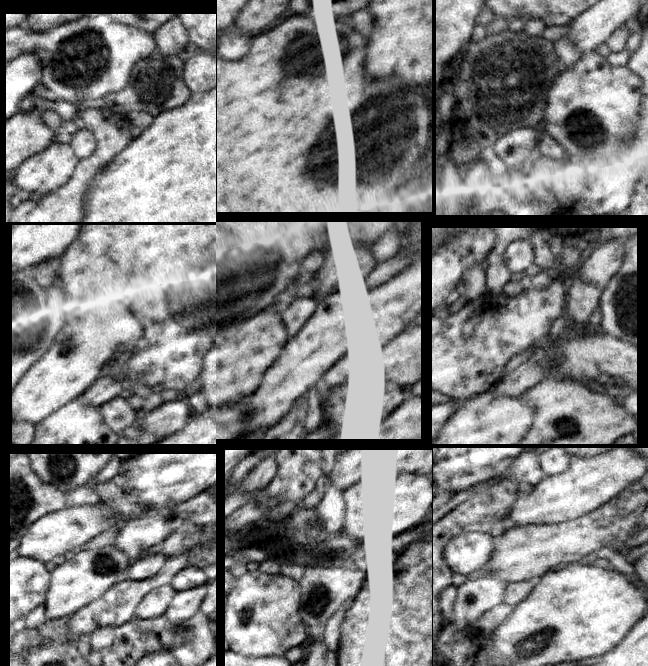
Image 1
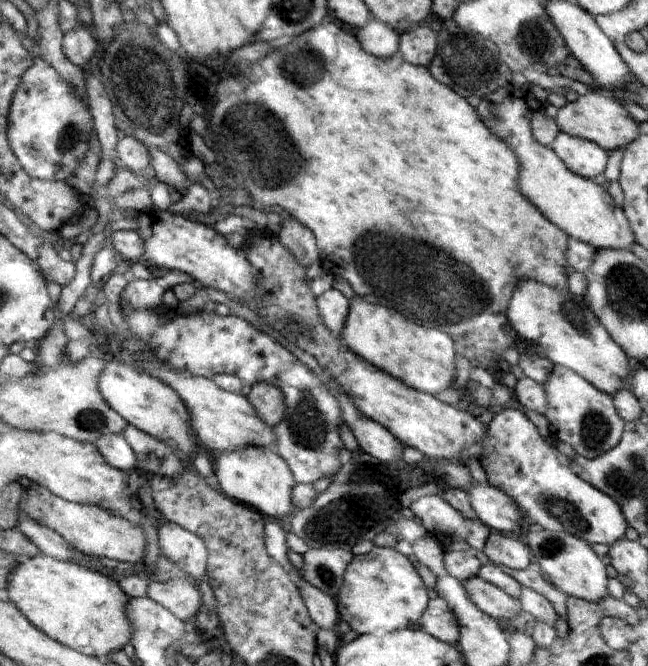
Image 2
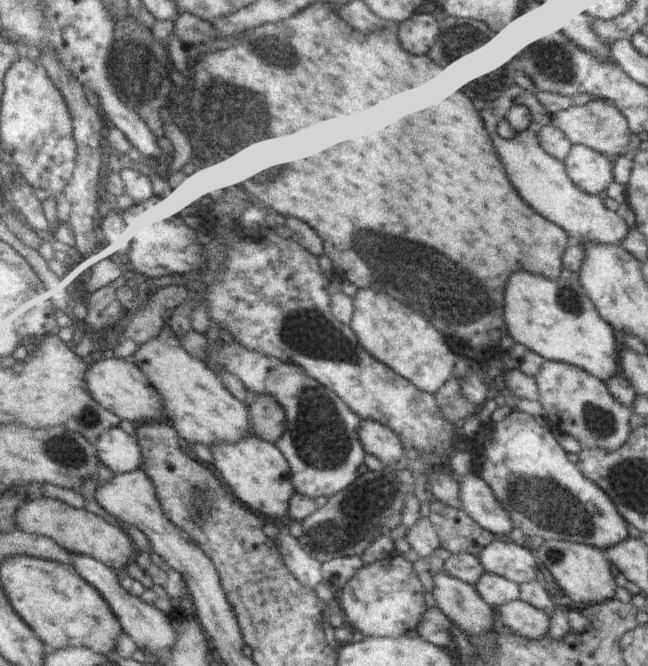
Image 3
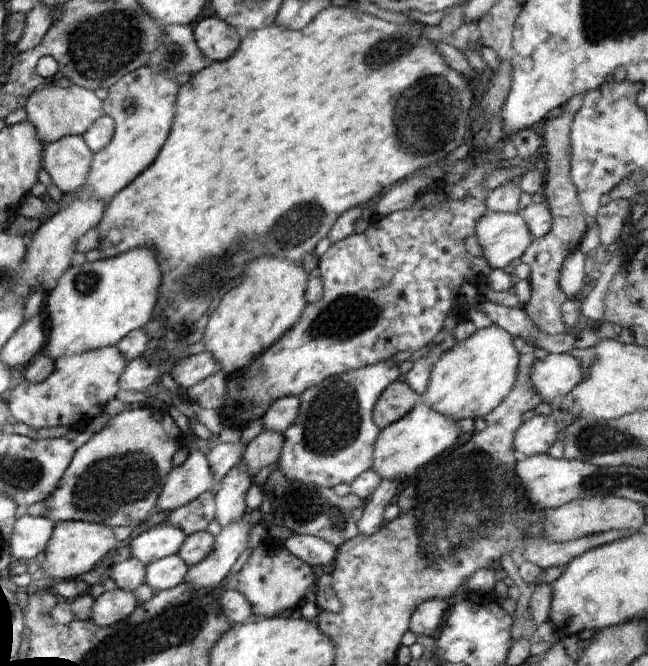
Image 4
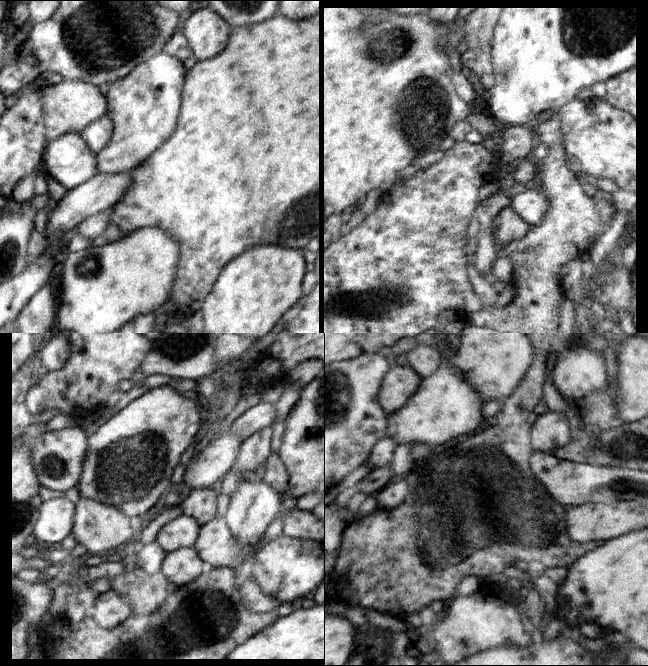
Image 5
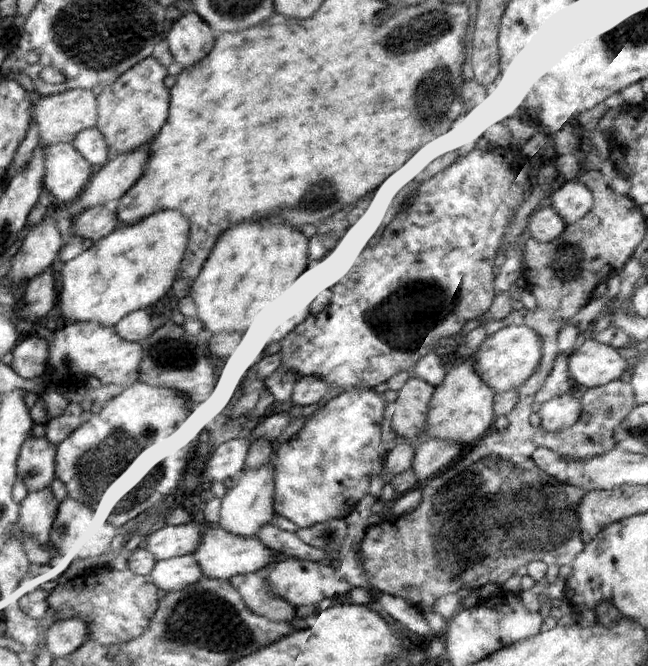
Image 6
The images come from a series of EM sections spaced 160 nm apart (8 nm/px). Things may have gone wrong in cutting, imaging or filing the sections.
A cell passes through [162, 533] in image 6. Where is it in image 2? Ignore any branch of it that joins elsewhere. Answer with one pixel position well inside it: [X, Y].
[500, 549]

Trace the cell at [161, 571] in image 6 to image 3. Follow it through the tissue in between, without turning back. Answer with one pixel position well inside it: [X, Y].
[495, 591]

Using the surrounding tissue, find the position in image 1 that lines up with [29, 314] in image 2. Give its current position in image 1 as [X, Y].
[622, 315]

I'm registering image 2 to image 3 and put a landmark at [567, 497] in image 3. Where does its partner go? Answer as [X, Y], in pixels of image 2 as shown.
[562, 488]

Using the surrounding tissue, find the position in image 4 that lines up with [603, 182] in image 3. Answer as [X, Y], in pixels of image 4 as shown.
[51, 171]

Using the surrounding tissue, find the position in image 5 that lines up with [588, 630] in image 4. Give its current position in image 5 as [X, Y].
[596, 631]

